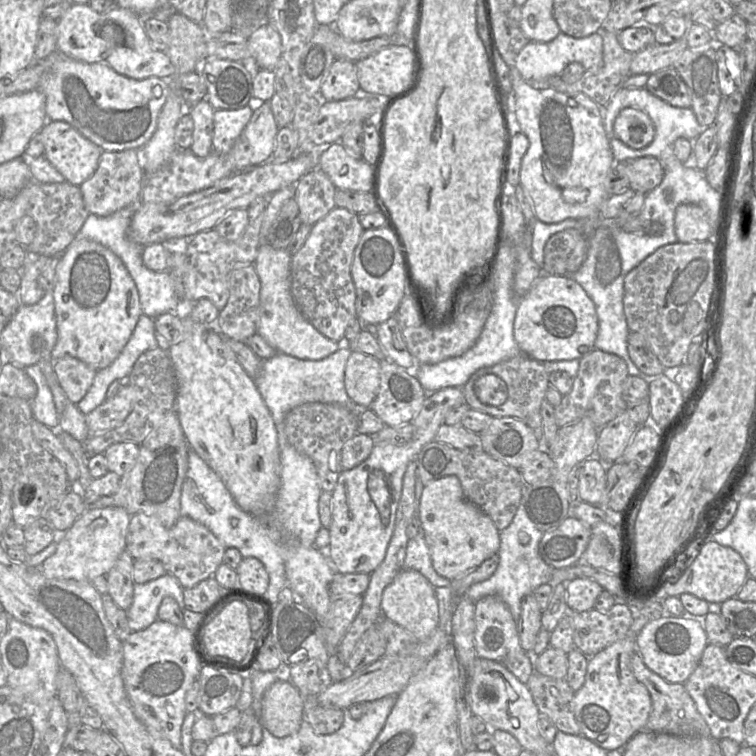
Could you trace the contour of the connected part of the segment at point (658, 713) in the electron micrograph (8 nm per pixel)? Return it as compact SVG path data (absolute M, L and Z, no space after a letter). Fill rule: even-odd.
M635 652L631 657L631 668L635 678L643 684L651 697L652 707L645 727L641 731L667 733L676 736L710 737L709 727L682 683L669 683L651 671L643 662L641 655Z

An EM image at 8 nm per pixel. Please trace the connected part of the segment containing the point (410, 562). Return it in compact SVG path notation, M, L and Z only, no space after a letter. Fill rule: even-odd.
M420 526L418 534L408 540L404 568L417 570L428 579L434 588L447 587L451 584L451 580L442 577L435 571L422 526Z

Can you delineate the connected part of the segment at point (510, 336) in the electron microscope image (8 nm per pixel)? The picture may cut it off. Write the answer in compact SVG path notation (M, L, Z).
M504 224L500 229L498 240L495 247L494 258L496 259L496 265L495 265L494 274L493 274L494 276L493 305L492 305L491 312L483 327L481 335L478 338L477 342L461 356L449 358L437 364L416 365L414 369L407 369L407 370L412 370L413 374L418 379L418 381L420 382L424 390L436 392L446 387L463 388L463 386L466 384L469 378L477 370L485 367L494 366L500 362L509 360L523 353L514 338L514 320L515 320L515 315L516 315L518 300L519 300L519 298L516 296L513 289L514 275L516 271L516 249L512 243L508 243L505 241L503 227L504 227Z

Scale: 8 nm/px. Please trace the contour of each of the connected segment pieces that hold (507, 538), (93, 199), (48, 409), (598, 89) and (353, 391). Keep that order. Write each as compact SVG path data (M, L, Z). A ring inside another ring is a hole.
M519 504L511 523L499 534L500 547L497 553L499 564L496 571L488 579L471 585L465 596L475 603L485 596L498 596L508 606L517 624L522 599L527 594L533 593L538 586L551 583L554 568L546 564L539 554L538 545L544 532L530 520L524 505ZM520 531L530 536L527 544L520 543L518 537Z
M139 150L103 151L95 173L79 186L85 208L89 214L107 217L120 209L139 203L144 175Z
M30 365L25 368L25 371L37 386L37 393L31 401L34 418L51 429L58 429L59 418L52 392L39 365Z
M601 31L603 37L603 64L597 69L586 70L583 76L575 83L566 83L560 76L547 81L528 82L535 89L553 88L565 94L584 93L594 100L599 106L606 106L613 94L623 86L624 81L630 76L630 65L633 53L626 51L618 40L618 33Z
M352 351L345 367L344 383L350 399L358 406L369 408L378 393L380 360Z

